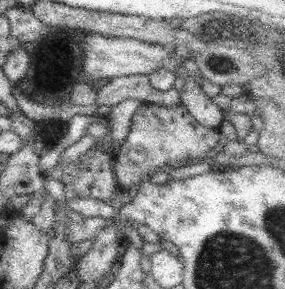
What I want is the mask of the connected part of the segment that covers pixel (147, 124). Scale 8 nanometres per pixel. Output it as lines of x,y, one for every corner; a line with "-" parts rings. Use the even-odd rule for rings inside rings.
141,103
130,118
127,136
118,153
112,155
113,178
121,190
136,186
144,179
157,178
156,171
168,163
179,165
193,158
204,160
207,152
219,141
222,138
218,129
201,126
182,104
159,106

